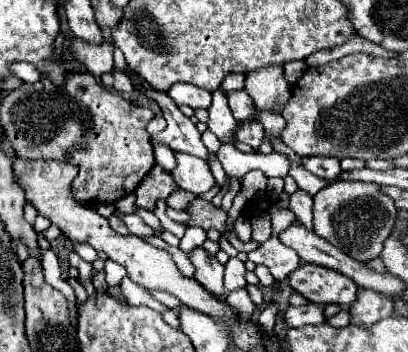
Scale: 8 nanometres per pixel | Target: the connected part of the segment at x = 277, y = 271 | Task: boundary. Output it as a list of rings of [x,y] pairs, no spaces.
[[[274,236],[266,244],[248,252],[248,260],[252,260],[254,264],[264,264],[280,282],[286,282],[288,274],[296,270],[296,266],[300,266],[298,254],[290,248],[278,248],[278,238]]]

